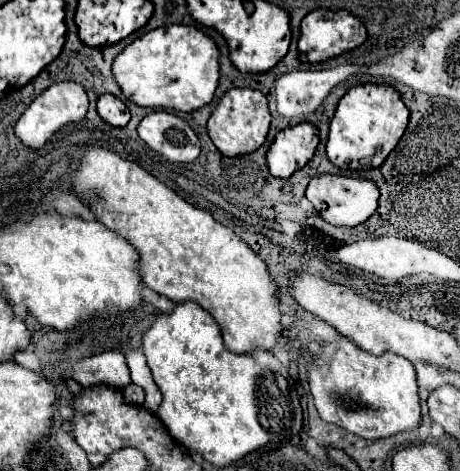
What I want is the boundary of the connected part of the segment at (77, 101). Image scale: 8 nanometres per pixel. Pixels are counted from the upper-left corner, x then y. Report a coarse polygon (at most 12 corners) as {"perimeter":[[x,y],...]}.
{"perimeter":[[60,81],[16,123],[18,139],[40,149],[88,111],[86,89]]}

